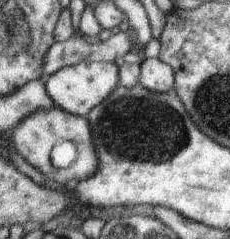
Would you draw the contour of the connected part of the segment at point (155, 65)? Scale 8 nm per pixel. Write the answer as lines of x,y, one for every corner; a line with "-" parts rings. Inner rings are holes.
156,57
145,58
139,66
138,83
142,88
155,93
168,93
174,88
173,67

